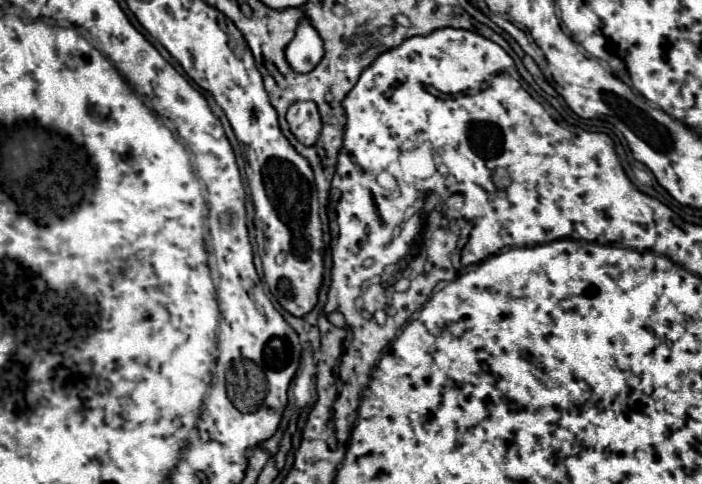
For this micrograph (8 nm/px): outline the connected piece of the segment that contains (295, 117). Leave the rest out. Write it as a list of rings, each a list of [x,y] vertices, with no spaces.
[[[297,101],[287,111],[287,123],[291,133],[299,139],[299,143],[311,147],[319,139],[322,120],[313,101]]]

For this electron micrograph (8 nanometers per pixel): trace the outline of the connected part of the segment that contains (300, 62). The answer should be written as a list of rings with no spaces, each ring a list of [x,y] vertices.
[[[301,21],[295,37],[285,49],[285,59],[293,71],[313,71],[325,54],[323,41],[309,21]]]

